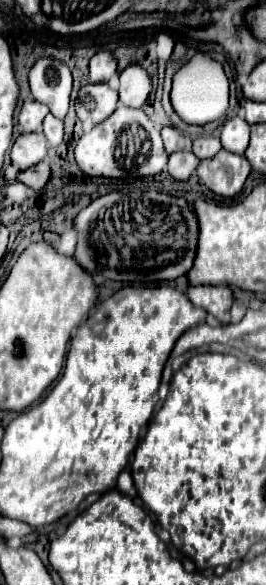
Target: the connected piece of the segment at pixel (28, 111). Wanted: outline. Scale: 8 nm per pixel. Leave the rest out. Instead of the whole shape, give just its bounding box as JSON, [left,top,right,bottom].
[17,98,49,132]

